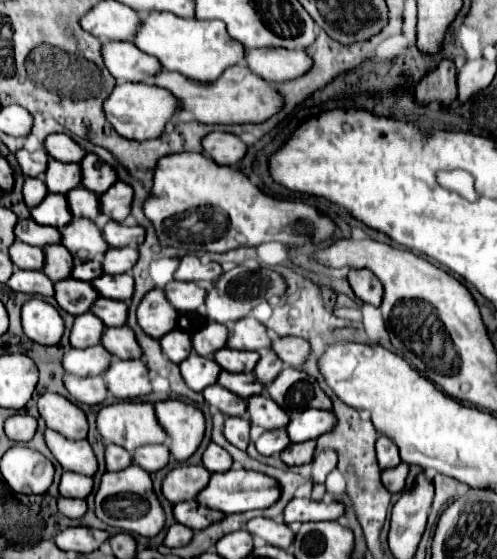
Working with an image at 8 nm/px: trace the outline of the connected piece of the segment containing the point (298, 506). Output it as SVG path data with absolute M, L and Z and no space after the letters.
M294 498L284 510L284 522L308 522L308 520L338 520L344 516L346 504L344 502L316 502L316 500L302 500Z

